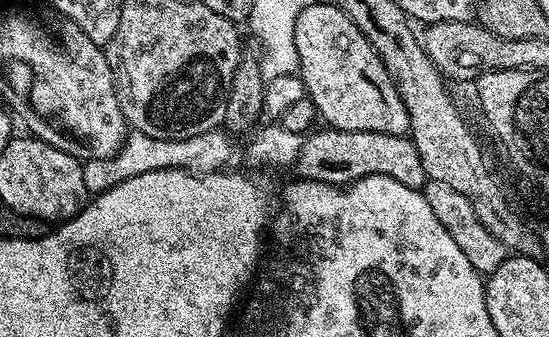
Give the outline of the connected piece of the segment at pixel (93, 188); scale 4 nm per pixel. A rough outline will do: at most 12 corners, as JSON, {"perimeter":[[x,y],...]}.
{"perimeter":[[214,129],[189,139],[128,132],[111,157],[82,162],[98,195],[154,169],[218,173],[232,138]]}

